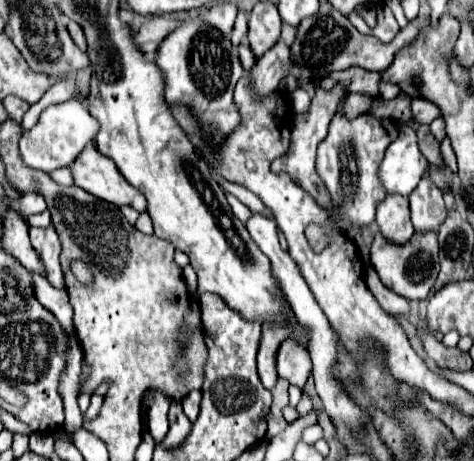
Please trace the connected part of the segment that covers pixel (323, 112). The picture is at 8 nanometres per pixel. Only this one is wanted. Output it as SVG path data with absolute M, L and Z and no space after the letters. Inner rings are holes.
M336 82L332 90L316 90L316 96L310 102L308 112L294 116L292 120L292 144L290 150L280 158L275 159L271 164L271 170L276 173L286 172L292 180L299 183L328 214L332 214L330 210L330 196L326 194L326 186L318 184L318 172L316 172L316 148L318 144L328 136L328 124L332 120L332 116L336 114L336 108L340 104L340 100L346 94L346 86L342 82Z

